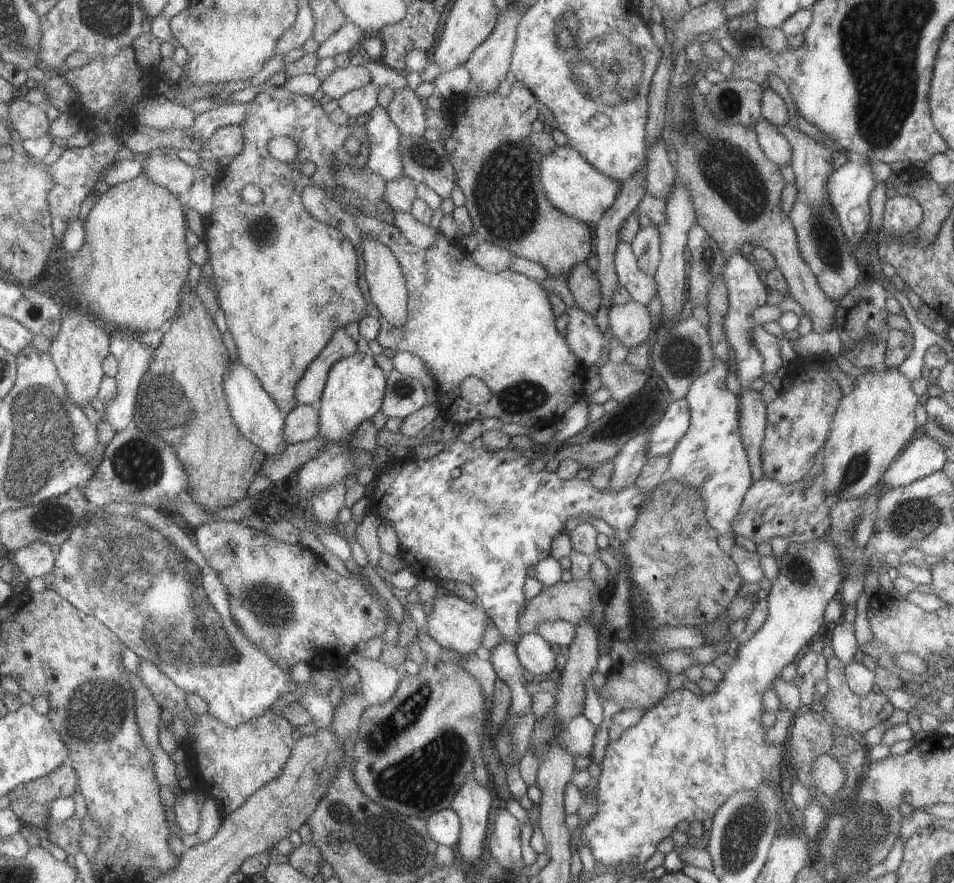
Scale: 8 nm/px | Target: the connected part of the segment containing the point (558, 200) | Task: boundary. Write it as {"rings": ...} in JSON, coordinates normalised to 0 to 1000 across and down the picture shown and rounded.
{"rings":[[[595,164],[583,166],[568,177],[565,188],[566,208],[575,231],[594,246],[613,255],[625,254],[643,232],[650,211],[634,200],[608,179],[608,174]]]}

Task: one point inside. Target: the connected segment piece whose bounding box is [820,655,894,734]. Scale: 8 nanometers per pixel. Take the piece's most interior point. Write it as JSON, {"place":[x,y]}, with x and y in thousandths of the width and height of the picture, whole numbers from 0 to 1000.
{"place":[900,807]}

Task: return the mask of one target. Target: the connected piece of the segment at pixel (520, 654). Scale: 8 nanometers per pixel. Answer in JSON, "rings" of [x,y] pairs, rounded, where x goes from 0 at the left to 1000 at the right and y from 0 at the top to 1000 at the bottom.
{"rings":[[[547,718],[540,732],[540,741],[545,754],[562,769],[581,766],[585,759],[582,753],[583,742],[565,718]]]}

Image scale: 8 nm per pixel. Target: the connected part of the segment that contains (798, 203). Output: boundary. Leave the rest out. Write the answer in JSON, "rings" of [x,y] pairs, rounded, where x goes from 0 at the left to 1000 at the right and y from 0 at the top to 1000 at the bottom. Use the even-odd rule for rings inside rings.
{"rings":[[[835,145],[830,148],[822,147],[822,156],[826,160],[830,173],[827,187],[833,198],[832,207],[835,211],[835,223],[825,245],[833,263],[840,293],[851,307],[858,327],[876,347],[881,339],[896,325],[900,314],[906,311],[906,305],[891,290],[890,275],[866,224],[865,204],[873,194],[870,189],[870,176],[877,169],[877,163],[867,155],[865,149],[861,151],[866,155],[864,164],[854,162]]]}

